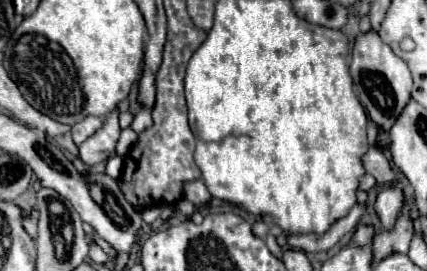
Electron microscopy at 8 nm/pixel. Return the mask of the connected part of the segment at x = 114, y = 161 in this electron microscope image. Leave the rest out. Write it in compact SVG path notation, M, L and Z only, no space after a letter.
M115 155L107 161L105 172L112 178L118 179L121 174L123 164L123 157Z

